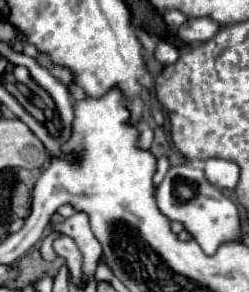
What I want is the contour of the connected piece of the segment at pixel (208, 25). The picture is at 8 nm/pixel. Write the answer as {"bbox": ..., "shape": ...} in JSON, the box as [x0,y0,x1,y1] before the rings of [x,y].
{"bbox":[175,18,219,44],"shape":[[[187,18],[185,24],[181,24],[175,32],[175,36],[183,44],[193,44],[193,42],[207,42],[211,36],[219,32],[219,24],[213,22],[211,18]]]}

